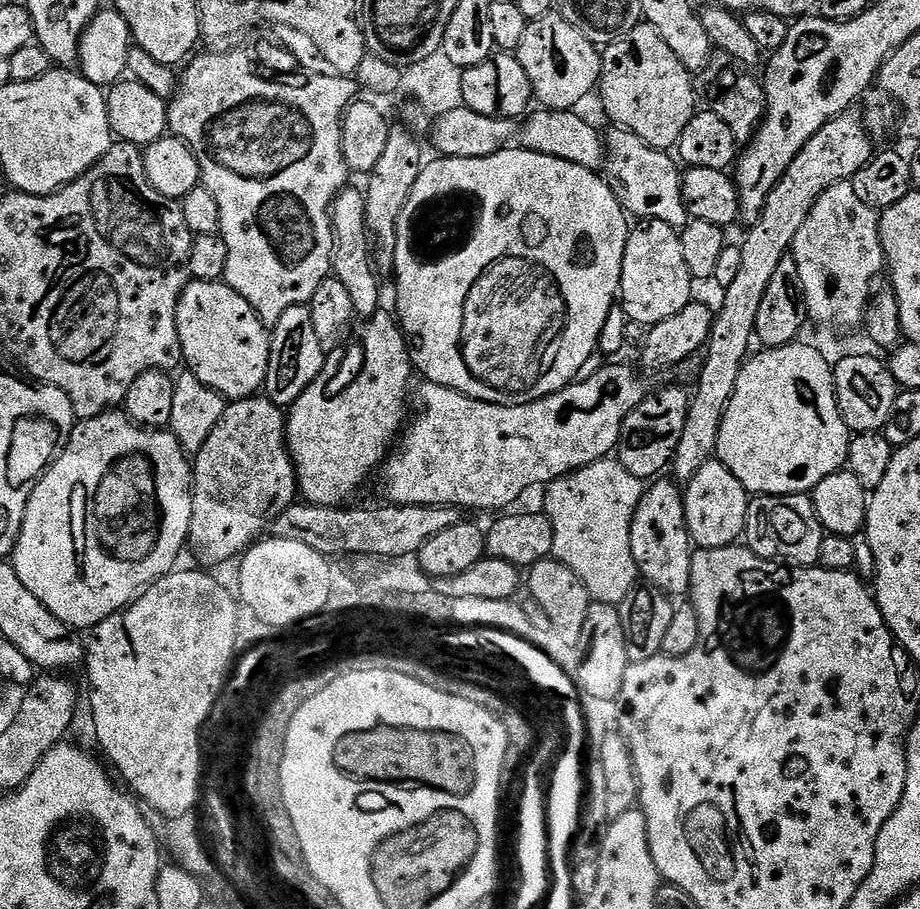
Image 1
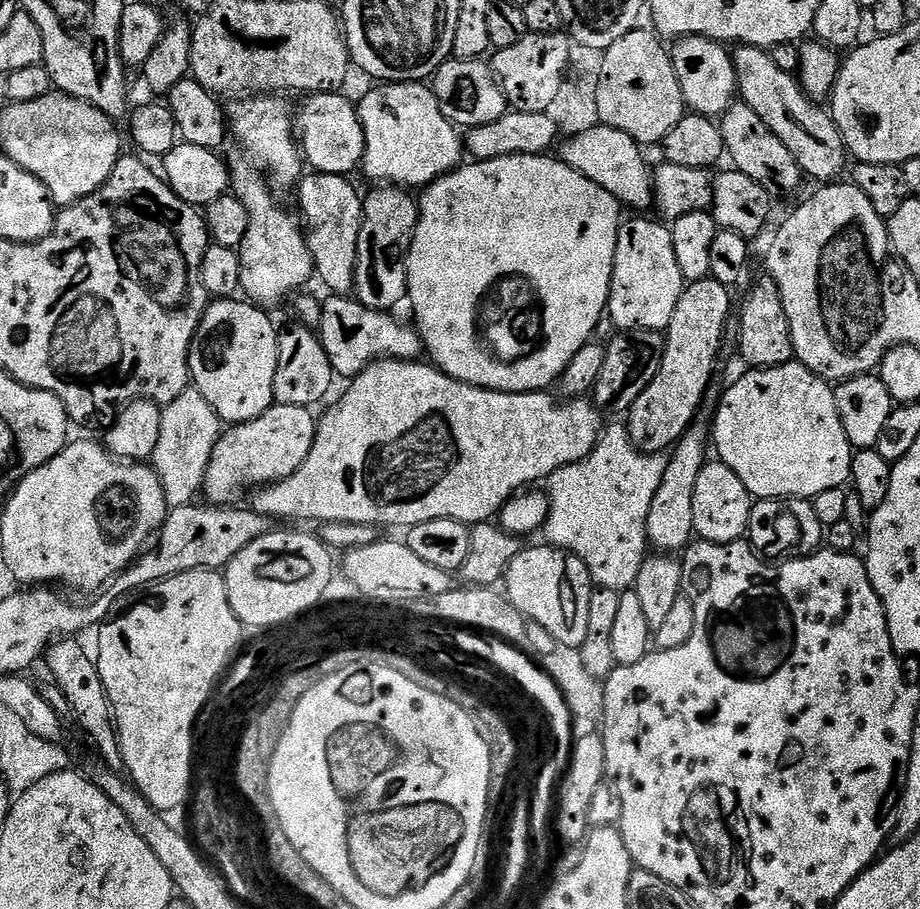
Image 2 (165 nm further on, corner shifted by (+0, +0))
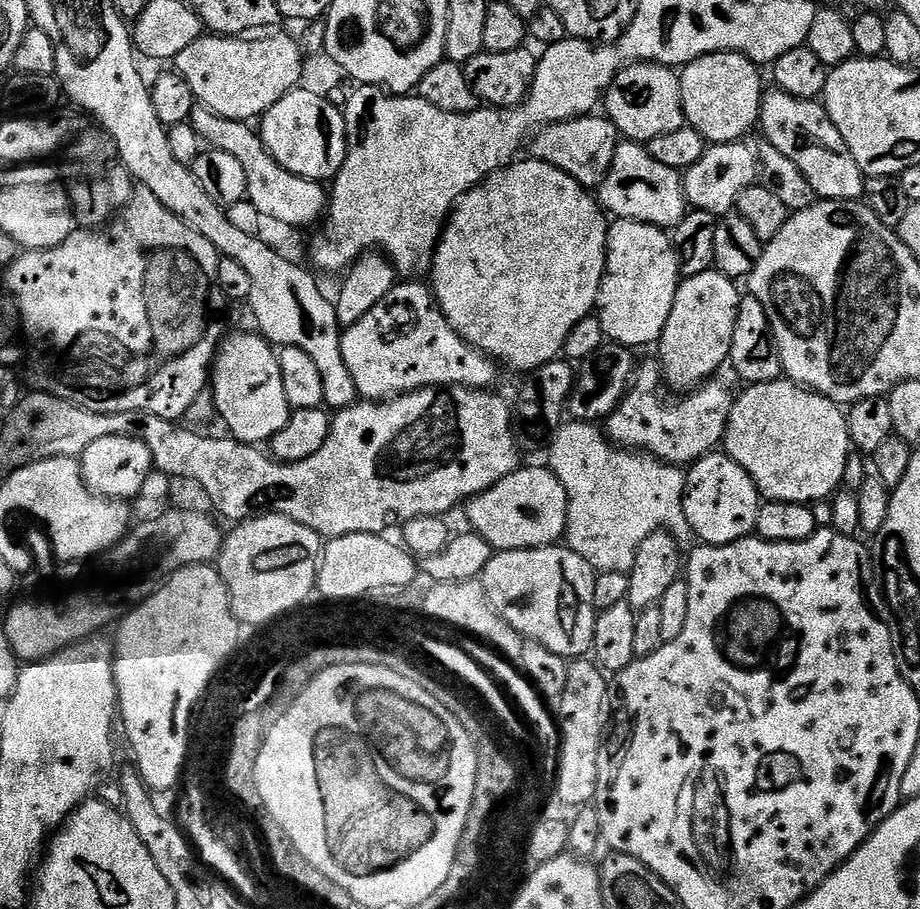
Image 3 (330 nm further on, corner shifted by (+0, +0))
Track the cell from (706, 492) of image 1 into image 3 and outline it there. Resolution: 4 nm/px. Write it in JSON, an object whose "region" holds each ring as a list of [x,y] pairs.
{"region":[[[717,450],[691,465],[686,475],[684,513],[697,541],[704,544],[729,544],[755,533],[762,497],[750,474],[746,474],[738,462]]]}

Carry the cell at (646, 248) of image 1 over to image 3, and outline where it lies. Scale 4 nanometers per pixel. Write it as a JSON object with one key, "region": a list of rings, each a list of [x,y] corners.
{"region":[[[613,219],[608,225],[606,266],[594,309],[602,322],[605,337],[613,344],[623,344],[633,350],[639,350],[643,344],[655,345],[670,318],[670,306],[674,306],[674,294],[681,279],[672,238],[665,229],[637,220]]]}

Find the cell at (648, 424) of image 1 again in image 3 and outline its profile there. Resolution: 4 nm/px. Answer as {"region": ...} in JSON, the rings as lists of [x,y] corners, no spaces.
{"region":[[[709,270],[702,274],[683,277],[674,294],[674,306],[670,306],[670,318],[662,330],[658,341],[660,356],[658,363],[662,369],[662,380],[673,388],[673,393],[687,394],[696,391],[702,384],[707,384],[720,367],[730,360],[730,346],[734,342],[734,322],[738,318],[738,306],[742,292],[736,289],[737,281],[719,270]]]}

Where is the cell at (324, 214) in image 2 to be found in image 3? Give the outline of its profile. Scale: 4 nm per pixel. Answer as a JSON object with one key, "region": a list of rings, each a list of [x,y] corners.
{"region":[[[197,106],[192,110],[190,123],[207,145],[217,151],[232,154],[241,163],[246,175],[246,198],[257,207],[260,215],[299,228],[307,228],[306,226],[317,219],[318,222],[325,215],[327,189],[319,181],[291,174],[280,163],[276,163],[273,156],[265,149],[257,129],[247,121],[224,119],[203,106]]]}

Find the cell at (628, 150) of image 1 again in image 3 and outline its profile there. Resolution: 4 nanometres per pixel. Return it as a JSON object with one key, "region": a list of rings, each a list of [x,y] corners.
{"region":[[[748,142],[714,144],[705,147],[702,158],[683,173],[684,196],[695,211],[723,218],[735,209],[742,192],[757,183],[759,171],[757,149],[751,148]]]}

